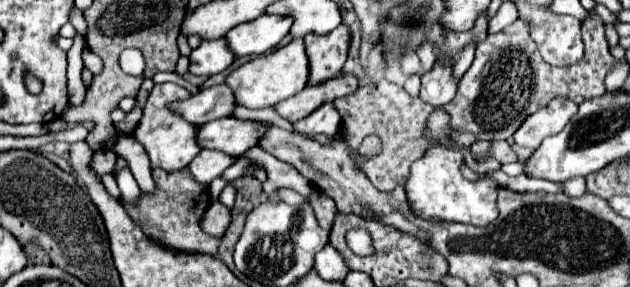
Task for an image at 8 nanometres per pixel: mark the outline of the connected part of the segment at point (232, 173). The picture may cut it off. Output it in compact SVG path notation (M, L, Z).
M239 157L238 161L234 163L232 166L230 166L228 169L226 169L221 177L227 182L231 183L235 179L242 176L244 170L249 167L250 165L253 165L254 163L251 162L248 159L245 159L245 157Z

